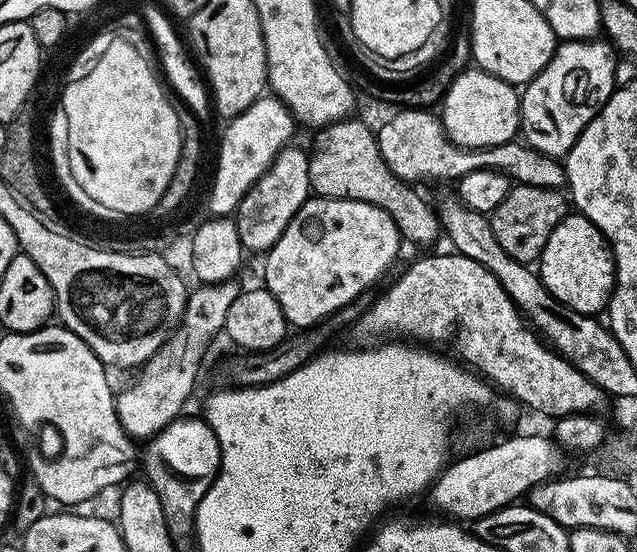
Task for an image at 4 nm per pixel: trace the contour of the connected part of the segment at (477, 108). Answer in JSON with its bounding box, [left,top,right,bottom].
[441,72,521,148]

